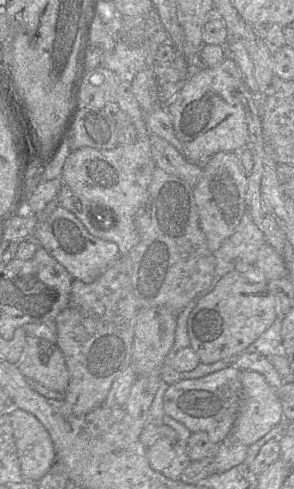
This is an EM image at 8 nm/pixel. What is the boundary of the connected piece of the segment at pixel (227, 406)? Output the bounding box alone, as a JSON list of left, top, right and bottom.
[163,366,242,443]

